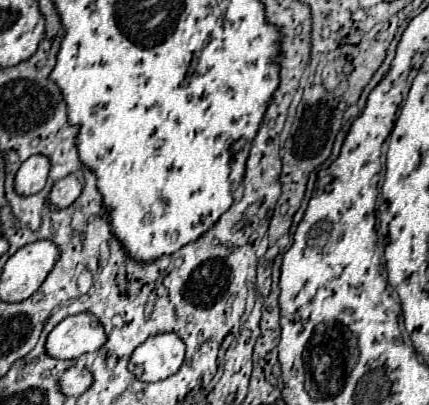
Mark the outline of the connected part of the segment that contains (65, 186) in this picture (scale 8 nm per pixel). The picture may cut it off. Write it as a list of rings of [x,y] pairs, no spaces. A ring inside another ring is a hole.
[[[69,174],[69,176],[61,178],[51,190],[51,196],[49,196],[51,206],[53,208],[67,208],[67,206],[71,206],[79,198],[81,188],[83,188],[83,184],[81,184],[81,180],[75,174]]]

